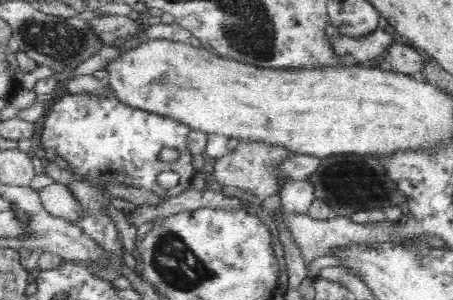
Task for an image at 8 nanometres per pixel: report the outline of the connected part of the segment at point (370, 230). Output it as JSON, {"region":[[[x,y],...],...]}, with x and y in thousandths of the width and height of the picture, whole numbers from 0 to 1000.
{"region":[[[680,713],[636,717],[636,753],[645,763],[645,783],[662,817],[667,850],[678,877],[702,853],[720,850],[731,823],[764,823],[775,810],[799,810],[801,803],[817,810],[819,803],[857,797],[868,780],[868,747],[857,740],[852,753],[797,753],[764,723],[742,723],[720,733],[720,740],[700,740]]]}

